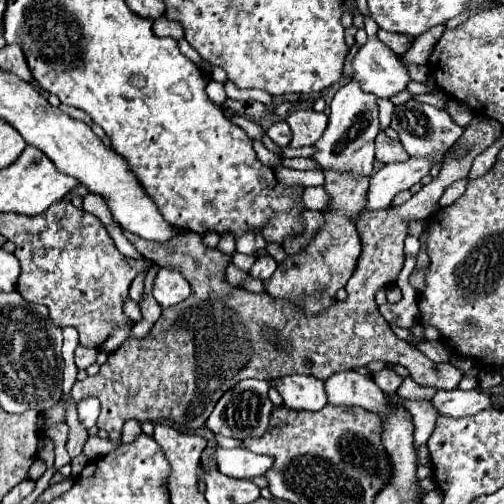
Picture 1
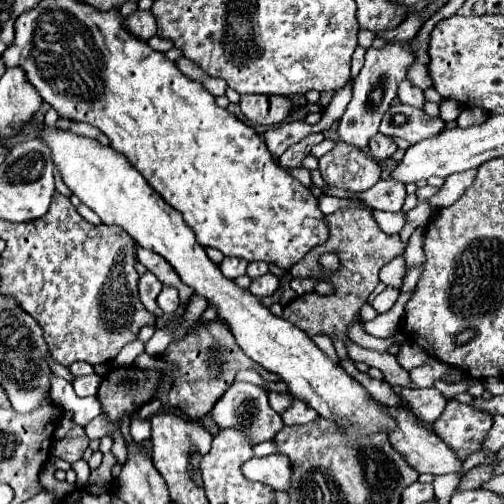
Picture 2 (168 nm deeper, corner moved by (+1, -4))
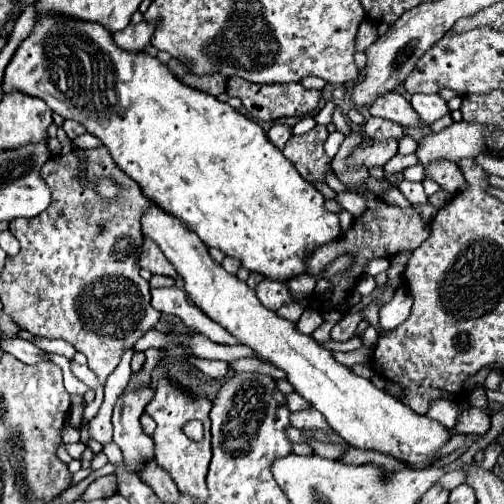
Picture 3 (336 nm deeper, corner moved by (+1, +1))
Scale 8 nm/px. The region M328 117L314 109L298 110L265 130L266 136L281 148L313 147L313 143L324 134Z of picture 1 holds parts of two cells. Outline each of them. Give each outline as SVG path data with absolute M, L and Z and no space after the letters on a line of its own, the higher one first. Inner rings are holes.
M314 109L298 110L287 115L284 120L292 133L289 147L313 147L313 143L324 134L325 127L328 126L328 117L325 113L315 112Z
M285 120L274 123L273 126L270 126L266 131L266 136L280 146L281 148L289 147L290 140L292 140L291 129Z

